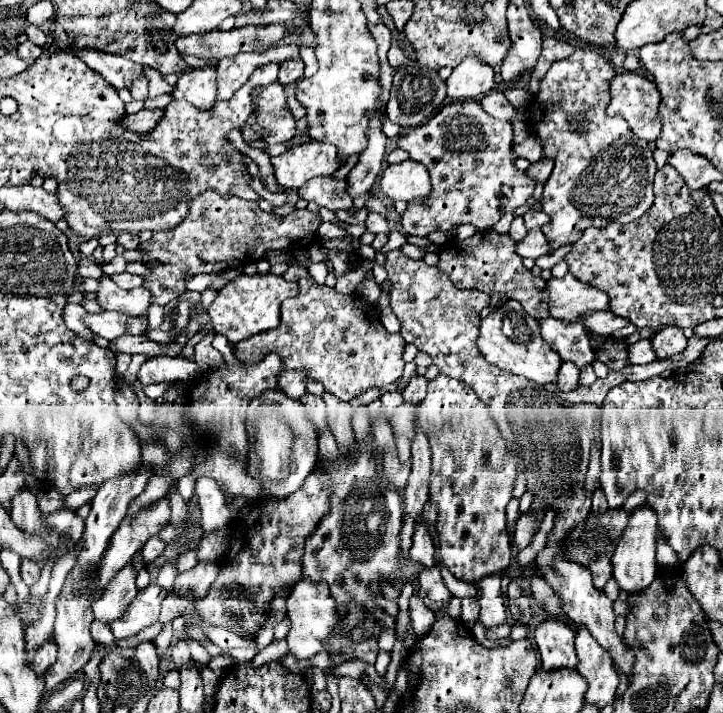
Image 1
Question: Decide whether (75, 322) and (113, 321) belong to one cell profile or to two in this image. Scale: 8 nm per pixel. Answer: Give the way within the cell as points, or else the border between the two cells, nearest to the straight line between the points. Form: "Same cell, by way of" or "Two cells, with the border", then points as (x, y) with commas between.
Two cells, with the border (88, 313), (83, 318), (83, 322), (85, 323), (85, 326), (87, 326), (89, 330), (92, 330), (96, 335)

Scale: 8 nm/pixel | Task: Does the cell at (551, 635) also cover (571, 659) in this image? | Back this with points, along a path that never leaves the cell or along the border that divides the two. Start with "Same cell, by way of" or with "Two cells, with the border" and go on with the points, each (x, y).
Same cell, by way of (561, 636), (564, 647), (572, 658)

